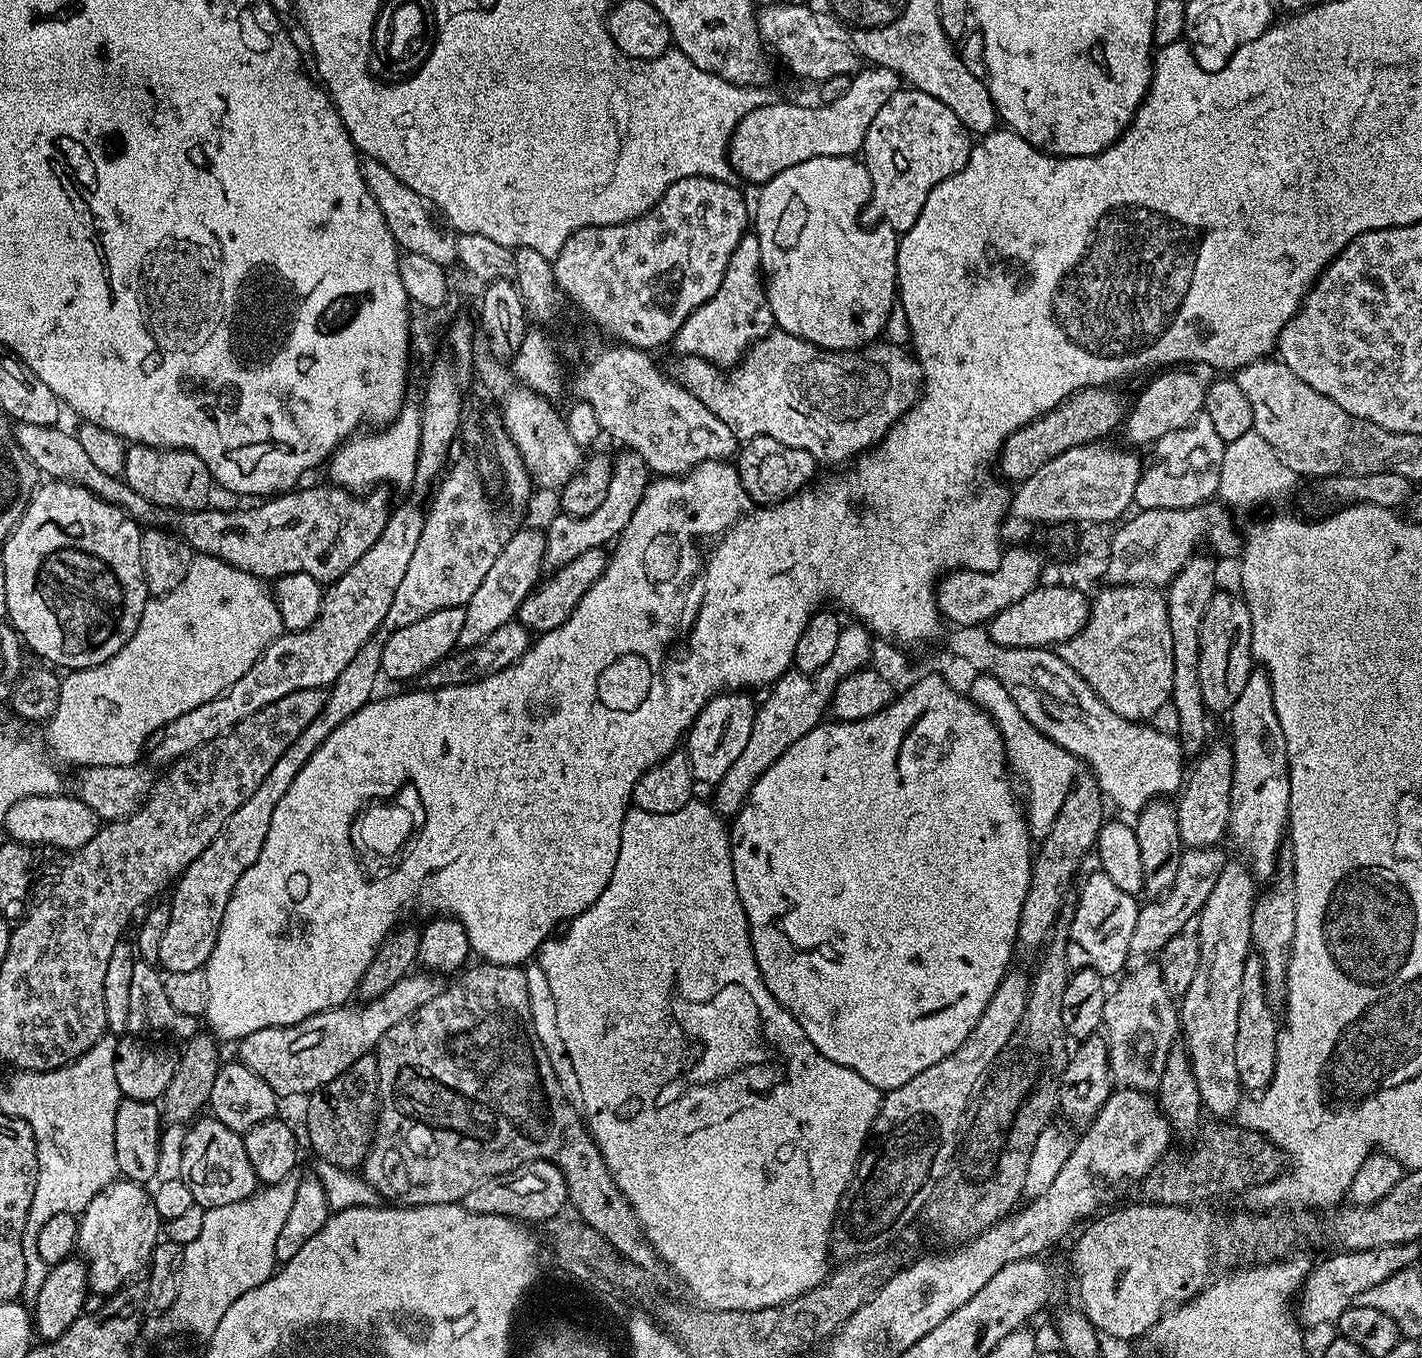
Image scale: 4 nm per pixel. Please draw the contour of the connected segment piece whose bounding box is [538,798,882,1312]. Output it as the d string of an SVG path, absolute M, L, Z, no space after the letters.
M693 798L686 806L682 806L682 810L674 810L674 814L650 814L637 807L629 810L624 815L622 822L622 846L618 850L618 862L614 862L614 874L610 874L610 882L606 886L606 890L602 890L602 894L598 894L598 902L594 902L594 906L590 906L585 912L575 916L563 929L563 932L564 937L561 940L549 938L541 944L538 962L550 982L550 991L554 993L554 1002L558 1006L558 1027L566 1042L570 1062L574 1062L574 1070L578 1074L578 1083L582 1085L582 1112L586 1117L588 1130L592 1133L596 1145L600 1147L602 1158L606 1162L618 1190L628 1199L628 1205L634 1210L646 1238L652 1243L654 1250L658 1250L658 1254L667 1262L677 1281L683 1287L685 1284L701 1300L697 1301L705 1309L718 1312L725 1312L726 1310L757 1312L763 1308L785 1304L788 1300L798 1298L824 1283L830 1275L828 1254L830 1256L830 1241L833 1239L834 1225L842 1208L841 1202L849 1191L849 1189L847 1190L848 1183L853 1183L853 1176L858 1169L859 1156L865 1151L870 1139L872 1123L876 1120L876 1115L880 1109L882 1092L881 1089L870 1086L870 1082L866 1082L854 1070L838 1066L827 1060L826 1057L821 1056L820 1052L806 1038L802 1026L798 1026L796 1019L772 997L770 990L766 990L754 958L754 950L748 933L746 910L742 910L742 902L738 898L738 886L734 886L730 832L720 813L711 803L703 804L700 798Z

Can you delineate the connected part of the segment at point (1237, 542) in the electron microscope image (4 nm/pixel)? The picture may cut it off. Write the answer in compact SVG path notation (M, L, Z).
M1220 502L1199 504L1182 510L1137 511L1129 524L1121 523L1112 536L1109 565L1106 567L1106 580L1114 584L1149 584L1152 588L1163 589L1197 555L1200 543L1205 540L1217 557L1235 557L1242 548L1241 533L1236 533L1229 509Z

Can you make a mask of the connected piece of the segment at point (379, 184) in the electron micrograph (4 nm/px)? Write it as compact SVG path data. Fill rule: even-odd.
M365 159L362 167L368 192L374 198L374 202L378 202L378 210L382 210L382 218L386 218L386 226L390 226L390 234L396 239L397 245L404 252L422 254L422 258L430 258L430 262L438 262L445 266L455 265L456 236L451 231L443 232L432 221L434 212L428 201L414 194L414 190L410 190L406 182L398 182L398 178L394 178L394 174L390 174L390 170L382 166L382 162Z

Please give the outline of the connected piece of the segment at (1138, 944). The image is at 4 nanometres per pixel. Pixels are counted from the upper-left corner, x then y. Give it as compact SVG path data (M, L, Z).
M1209 846L1185 849L1178 858L1178 872L1171 886L1160 897L1151 899L1154 901L1141 905L1128 951L1127 965L1131 969L1146 964L1154 955L1160 953L1172 937L1181 933L1187 927L1185 925L1199 915L1206 898L1210 896L1210 891L1214 888L1214 883L1217 882L1218 874L1228 861L1228 854L1225 854L1221 848Z

